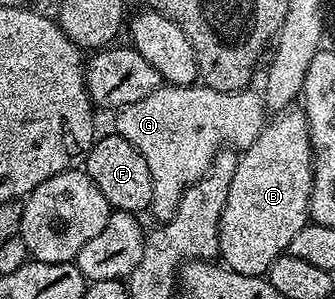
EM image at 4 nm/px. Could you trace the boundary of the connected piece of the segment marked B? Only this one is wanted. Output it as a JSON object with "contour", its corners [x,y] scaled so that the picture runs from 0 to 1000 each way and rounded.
{"contour":[[[860,365],[812,395],[755,485],[713,518],[707,579],[696,579],[654,742],[651,863],[684,906],[794,923],[815,873],[866,829],[875,793],[922,739],[940,515],[928,505],[916,375],[881,368]]]}

